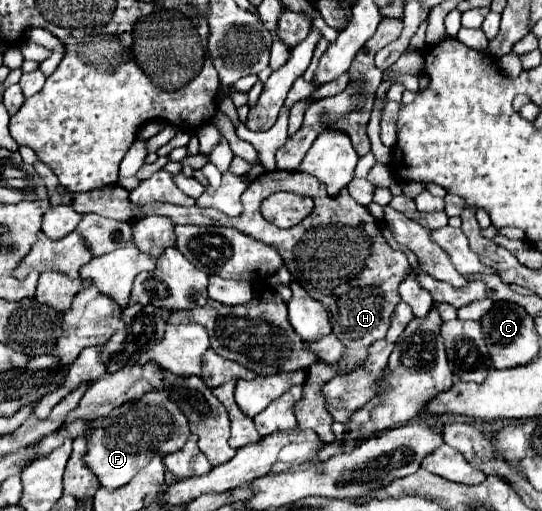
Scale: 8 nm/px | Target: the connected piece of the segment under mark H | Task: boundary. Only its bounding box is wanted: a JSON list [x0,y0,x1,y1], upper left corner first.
[59,171,411,443]

